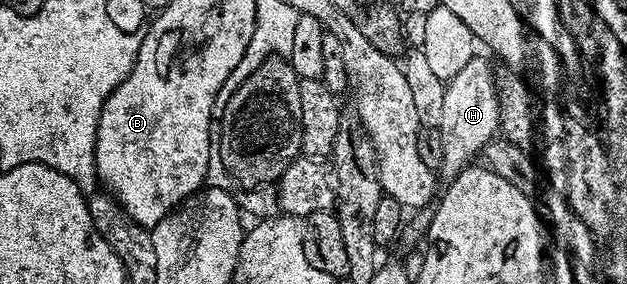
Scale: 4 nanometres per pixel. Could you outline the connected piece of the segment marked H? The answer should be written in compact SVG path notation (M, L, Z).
M476 57L445 84L441 116L437 126L440 142L444 145L444 161L440 172L443 180L457 177L465 167L471 166L473 157L481 156L482 150L499 134L498 85L496 71L490 68L491 60Z

